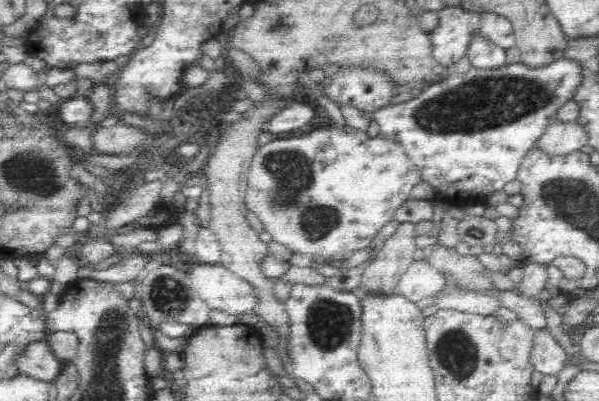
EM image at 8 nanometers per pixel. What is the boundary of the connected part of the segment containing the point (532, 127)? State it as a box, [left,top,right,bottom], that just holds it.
[366,58,583,204]

